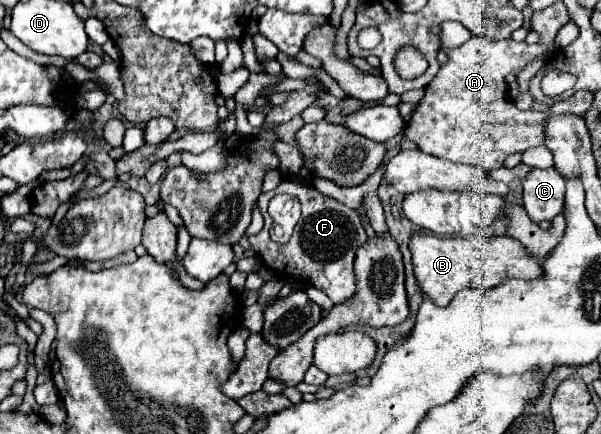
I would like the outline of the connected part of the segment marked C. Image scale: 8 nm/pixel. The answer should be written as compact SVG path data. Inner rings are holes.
M531 169L523 181L523 207L535 221L551 221L563 211L565 179L555 169Z

